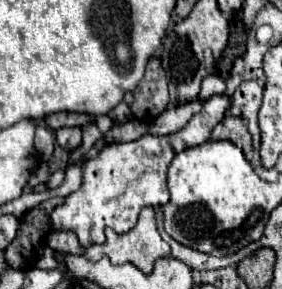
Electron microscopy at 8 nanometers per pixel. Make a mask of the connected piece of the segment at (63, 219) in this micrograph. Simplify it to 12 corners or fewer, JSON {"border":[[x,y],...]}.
{"border":[[231,98],[171,136],[105,144],[51,214],[83,248],[169,200],[167,168],[209,140]]}

